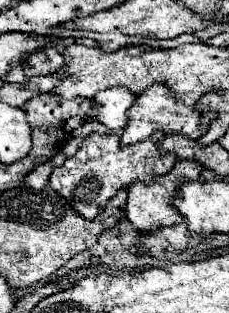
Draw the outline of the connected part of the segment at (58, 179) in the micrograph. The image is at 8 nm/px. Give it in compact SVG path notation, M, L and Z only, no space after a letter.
M110 133L110 135L90 135L88 139L82 141L82 147L78 149L76 155L68 157L62 167L56 167L50 175L48 185L68 201L68 205L80 215L92 221L104 205L124 187L130 187L136 181L150 183L160 175L166 175L174 163L176 157L162 155L158 153L156 143L162 139L162 133L150 135L142 143L134 143L128 147L120 147L120 133Z

